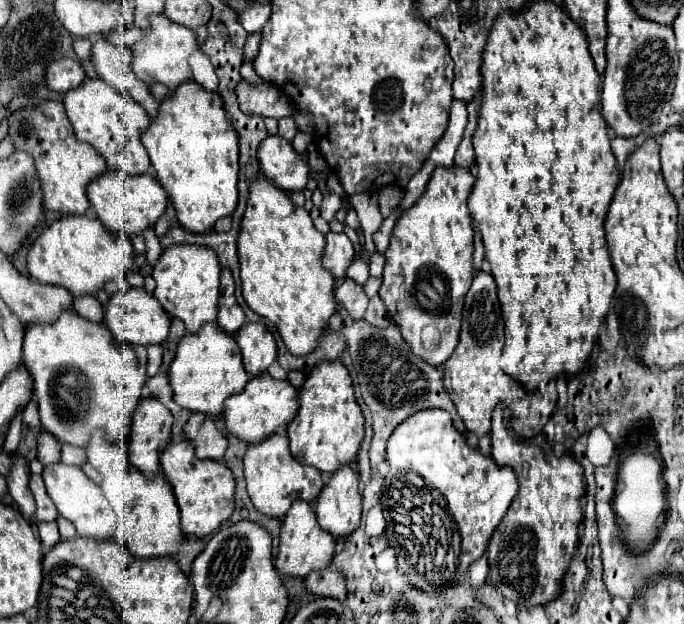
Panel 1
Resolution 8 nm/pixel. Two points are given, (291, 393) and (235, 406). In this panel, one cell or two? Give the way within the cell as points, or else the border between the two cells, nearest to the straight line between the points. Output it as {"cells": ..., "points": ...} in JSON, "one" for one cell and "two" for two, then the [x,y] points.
{"cells":"one","points":[[282,399]]}

